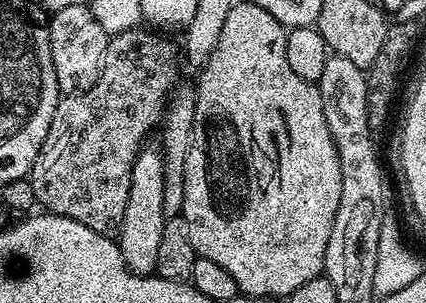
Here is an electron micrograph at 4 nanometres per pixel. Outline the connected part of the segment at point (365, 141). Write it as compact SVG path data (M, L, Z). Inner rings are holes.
M330 54L318 87L323 104L323 117L326 118L332 140L336 143L340 175L343 177L339 209L336 210L327 253L324 254L324 274L329 277L370 277L375 271L379 233L387 210L383 171L373 141L375 137L369 125L368 76L364 68L352 64L347 58Z

